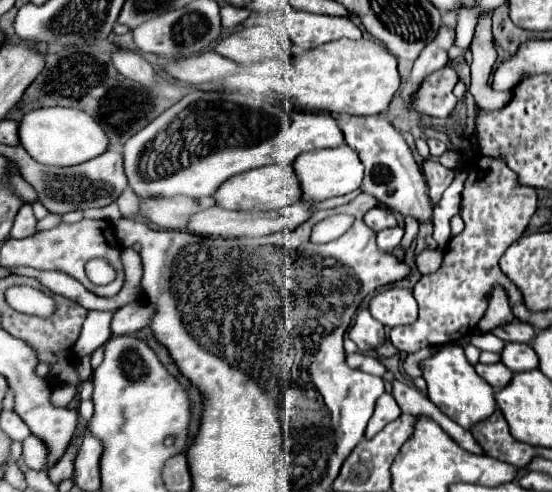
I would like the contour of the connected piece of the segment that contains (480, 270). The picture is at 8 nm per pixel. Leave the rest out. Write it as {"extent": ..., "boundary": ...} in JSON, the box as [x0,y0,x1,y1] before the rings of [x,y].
{"extent":[390,154,536,354],"boundary":[[[476,154],[472,158],[472,174],[468,176],[462,192],[460,216],[466,224],[462,234],[454,236],[446,248],[444,264],[438,272],[422,276],[414,286],[414,298],[420,306],[420,316],[410,326],[400,326],[390,332],[390,342],[396,350],[412,354],[420,348],[434,348],[462,340],[468,330],[474,330],[482,318],[482,296],[490,294],[496,284],[502,284],[510,296],[510,306],[514,316],[534,322],[534,312],[526,308],[520,290],[508,276],[500,270],[498,260],[508,250],[510,244],[520,240],[530,216],[536,210],[536,192],[530,186],[518,182],[516,172],[504,166],[500,160],[486,160]]]}

